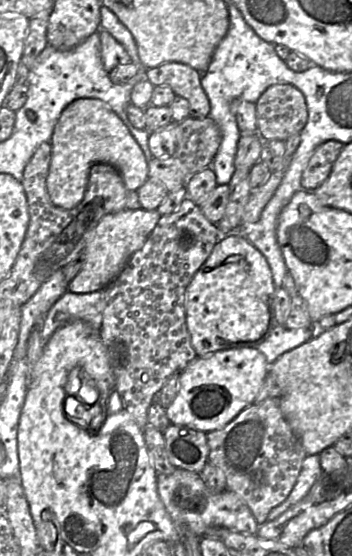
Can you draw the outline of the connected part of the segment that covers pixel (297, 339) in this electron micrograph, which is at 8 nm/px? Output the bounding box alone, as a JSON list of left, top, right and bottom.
[256,325,317,366]

